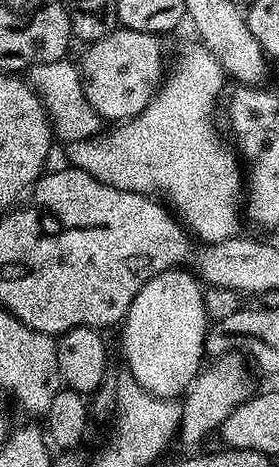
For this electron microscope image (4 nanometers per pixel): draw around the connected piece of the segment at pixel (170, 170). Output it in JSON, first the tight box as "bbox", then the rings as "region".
{"bbox":[66,42,246,244],"region":[[[199,42],[186,45],[177,54],[176,65],[173,68],[171,65],[159,92],[152,97],[142,114],[109,127],[112,128],[109,132],[104,130],[88,140],[69,143],[66,148],[67,163],[90,174],[106,186],[114,186],[127,192],[159,194],[203,243],[213,244],[228,240],[241,231],[242,193],[246,188],[246,180],[233,145],[227,139],[220,140],[215,126],[212,125],[216,103],[219,102],[220,95],[221,100],[225,95],[224,80],[226,81],[224,67],[220,65],[218,58],[214,58],[214,54],[210,54],[208,48]]]}

